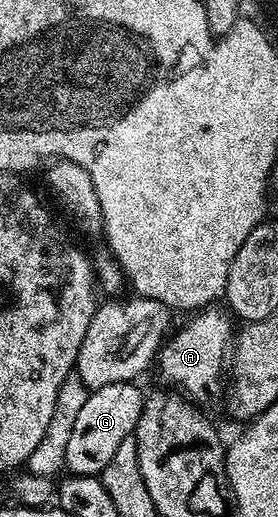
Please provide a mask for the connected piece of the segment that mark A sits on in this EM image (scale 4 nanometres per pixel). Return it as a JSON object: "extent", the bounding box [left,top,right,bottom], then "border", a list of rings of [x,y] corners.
{"extent":[159,307,235,403],"border":[[[205,307],[194,312],[197,314],[177,334],[174,332],[168,338],[159,352],[161,377],[165,380],[162,382],[197,403],[207,400],[212,393],[222,392],[223,370],[227,365],[227,354],[230,352],[231,338],[235,333],[230,314],[225,311],[220,313],[213,308],[217,307]]]}

